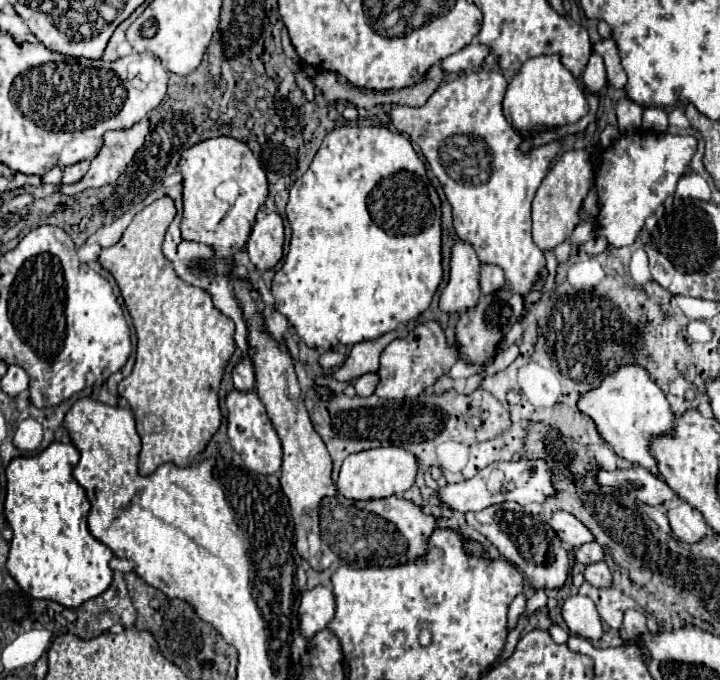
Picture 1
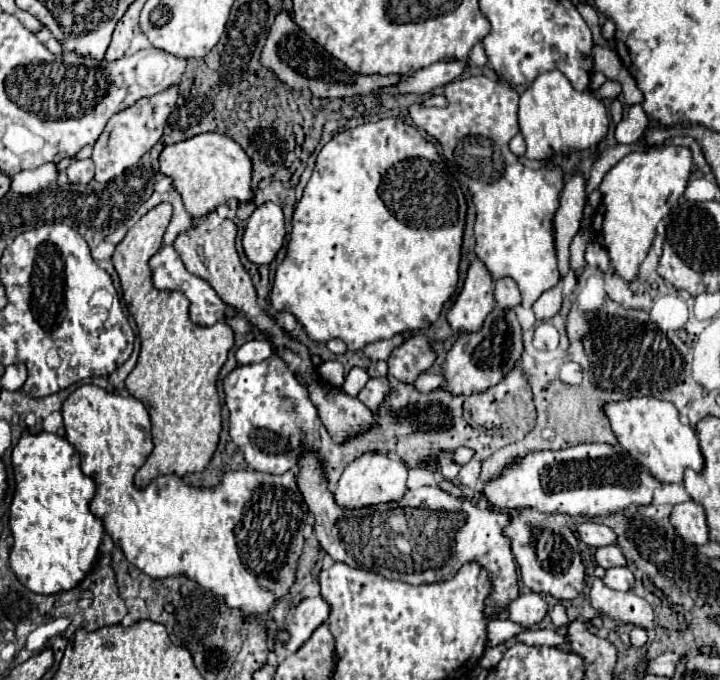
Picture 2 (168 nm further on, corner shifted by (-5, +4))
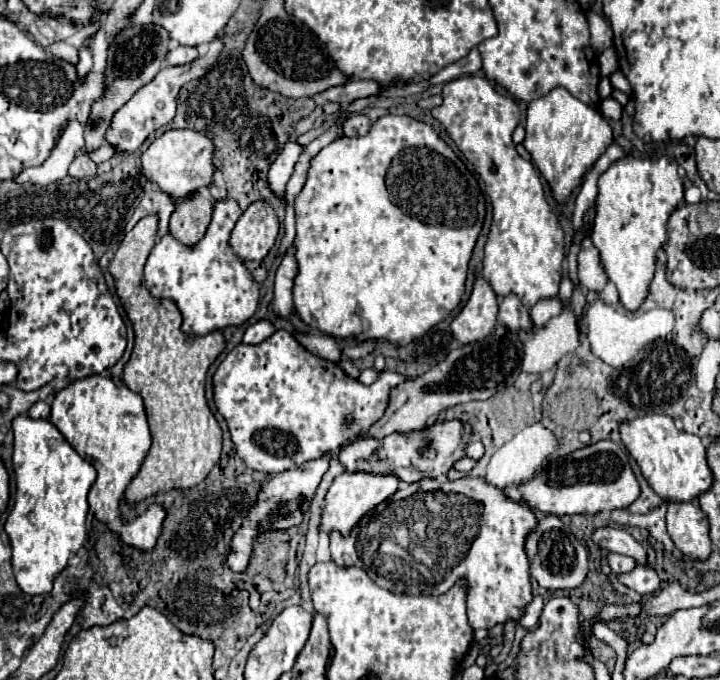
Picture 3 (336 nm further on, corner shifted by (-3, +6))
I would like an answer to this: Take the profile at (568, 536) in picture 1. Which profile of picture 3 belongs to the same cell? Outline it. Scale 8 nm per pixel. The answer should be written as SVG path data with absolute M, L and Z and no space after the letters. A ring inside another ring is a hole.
M605 526L605 528L597 528L593 530L591 540L599 546L605 548L609 552L619 552L625 556L631 556L637 560L637 564L647 564L645 562L645 550L643 546L623 528L613 528L613 526Z

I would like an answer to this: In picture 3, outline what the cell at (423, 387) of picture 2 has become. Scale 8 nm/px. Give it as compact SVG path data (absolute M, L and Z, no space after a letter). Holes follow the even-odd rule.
M277 330L257 346L235 346L219 364L213 386L215 406L229 424L237 456L253 470L277 474L333 452L345 440L367 432L383 416L391 388L403 380L413 378L383 370L373 384L365 386L339 368L337 382L335 362L311 354L287 330Z

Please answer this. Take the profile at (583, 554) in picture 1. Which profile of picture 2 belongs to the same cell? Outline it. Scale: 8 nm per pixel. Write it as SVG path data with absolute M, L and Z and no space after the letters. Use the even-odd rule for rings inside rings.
M603 546L603 548L599 548L597 554L595 554L595 560L605 570L613 568L613 566L625 566L627 564L625 556L621 554L621 550L617 546Z

